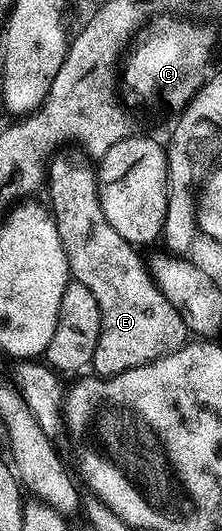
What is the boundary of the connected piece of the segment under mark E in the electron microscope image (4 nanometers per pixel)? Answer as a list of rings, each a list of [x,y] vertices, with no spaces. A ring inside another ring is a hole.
[[[55,158],[46,166],[47,201],[51,206],[52,219],[58,224],[63,223],[65,214],[72,221],[68,226],[69,231],[66,226],[60,232],[62,246],[68,257],[68,269],[75,281],[86,284],[86,288],[94,292],[94,300],[98,300],[102,316],[100,339],[94,348],[91,373],[101,374],[99,377],[107,380],[132,368],[157,362],[166,354],[173,354],[179,346],[189,341],[188,325],[182,320],[180,311],[152,279],[151,269],[145,259],[144,262],[140,259],[141,251],[122,240],[122,236],[118,236],[118,231],[110,225],[110,220],[101,217],[98,224],[104,235],[100,242],[108,250],[96,250],[92,254],[88,246],[94,245],[96,238],[92,234],[84,235],[83,230],[94,229],[96,222],[92,218],[76,222],[80,218],[79,210],[87,202],[92,208],[99,207],[100,183],[97,171],[72,158]]]

